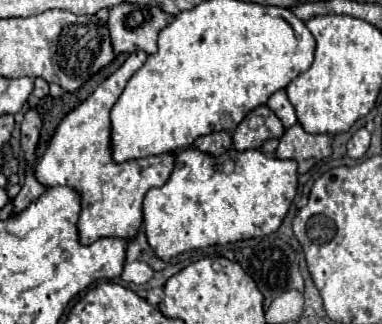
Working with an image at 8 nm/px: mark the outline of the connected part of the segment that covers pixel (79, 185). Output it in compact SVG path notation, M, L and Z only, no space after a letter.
M135 51L129 55L123 67L119 67L109 79L105 79L79 107L75 107L55 129L47 151L35 165L35 177L45 189L71 187L81 195L81 213L77 221L81 245L91 245L97 239L117 237L135 239L143 223L143 197L149 189L161 187L171 171L175 155L157 155L145 159L133 159L127 163L113 163L109 149L109 111L121 95L129 77L145 63L147 53Z

